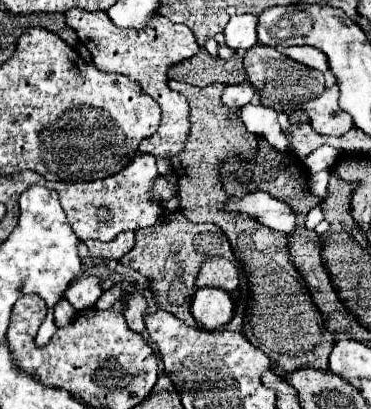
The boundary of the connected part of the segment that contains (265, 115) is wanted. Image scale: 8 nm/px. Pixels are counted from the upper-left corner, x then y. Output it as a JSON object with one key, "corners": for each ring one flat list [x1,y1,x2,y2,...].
{"corners":[[250,103,250,105,240,107,238,115,240,115,240,121,244,123,246,131,250,131,252,135,260,135,260,137,268,139,272,143,272,147,278,151,290,151,290,143,278,125,276,111,266,109,260,103,258,105]]}

